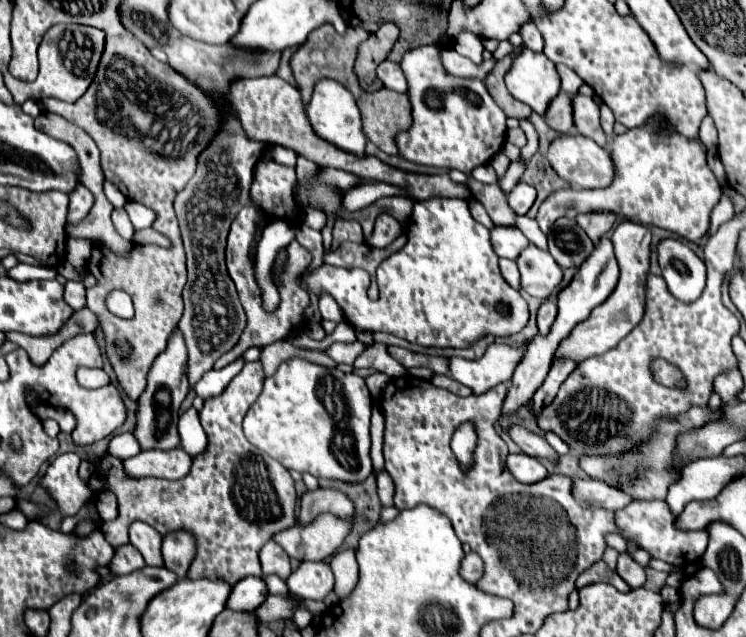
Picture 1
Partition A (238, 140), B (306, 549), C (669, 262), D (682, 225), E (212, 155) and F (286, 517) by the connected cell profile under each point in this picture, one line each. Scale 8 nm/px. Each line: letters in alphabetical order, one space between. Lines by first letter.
A E
B
C
D
F

